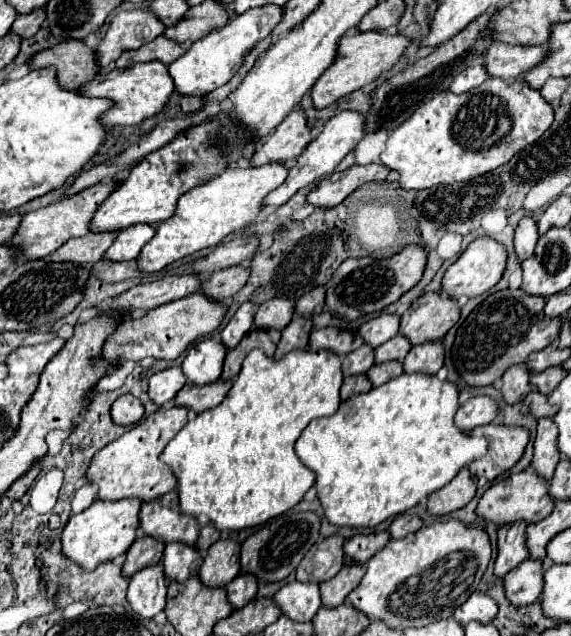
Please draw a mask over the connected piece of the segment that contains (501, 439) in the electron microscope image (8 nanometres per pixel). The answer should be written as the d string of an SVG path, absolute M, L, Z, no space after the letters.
M489 423L476 427L469 434L480 435L475 430L481 428L481 436L489 439L489 449L487 455L483 455L477 463L469 465L471 475L475 477L487 477L493 481L499 477L503 471L511 469L523 455L527 441L529 441L529 431L523 427L507 427L507 425L497 425Z

